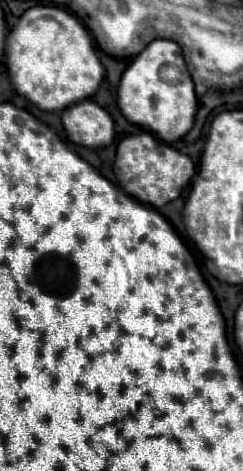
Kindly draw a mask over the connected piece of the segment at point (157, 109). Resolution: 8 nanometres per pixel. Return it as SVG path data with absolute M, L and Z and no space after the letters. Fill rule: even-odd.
M154 39L122 73L118 85L118 107L122 115L128 121L154 131L166 143L184 137L192 129L196 105L194 83L186 71L182 51L174 41Z

